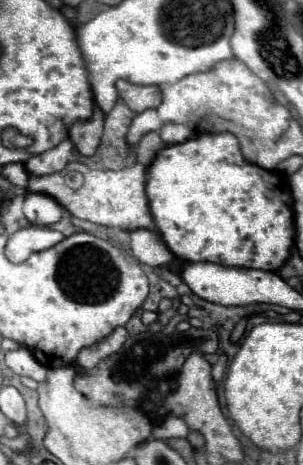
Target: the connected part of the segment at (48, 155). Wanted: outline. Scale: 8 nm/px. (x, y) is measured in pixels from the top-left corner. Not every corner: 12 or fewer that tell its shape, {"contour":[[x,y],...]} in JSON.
{"contour":[[70,138],[26,162],[36,176],[60,172],[72,154]]}

